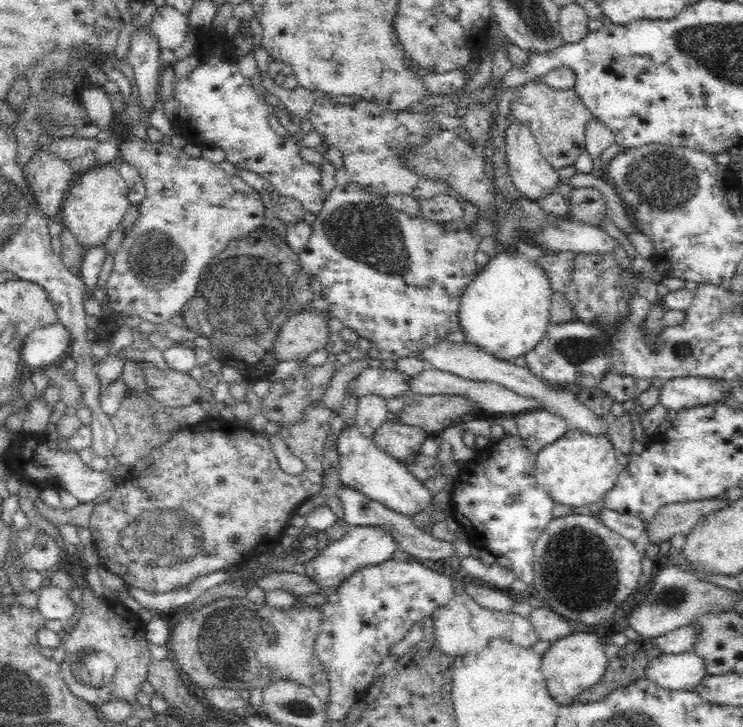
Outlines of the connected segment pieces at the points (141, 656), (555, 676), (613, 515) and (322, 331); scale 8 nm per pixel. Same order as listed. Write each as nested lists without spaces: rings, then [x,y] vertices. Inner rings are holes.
[[[84,588],[81,605],[84,614],[75,622],[74,630],[67,634],[59,633],[59,638],[65,649],[65,659],[61,662],[60,672],[68,688],[74,696],[88,702],[92,706],[100,706],[106,702],[122,700],[133,704],[136,702],[136,694],[140,692],[141,684],[147,680],[147,666],[152,660],[146,639],[145,622],[139,618],[139,614],[127,609],[122,603],[110,598],[99,599],[88,588]],[[102,651],[109,654],[116,663],[116,672],[111,683],[100,688],[88,688],[83,682],[75,681],[72,669],[72,654],[76,652]]]
[[[576,632],[551,644],[546,653],[542,655],[540,670],[546,679],[551,696],[561,706],[570,705],[578,699],[583,690],[602,680],[607,660],[605,646],[596,634]]]
[[[604,504],[593,508],[593,514],[614,532],[627,538],[630,542],[636,542],[642,532],[644,532],[644,521],[641,518],[610,510]]]
[[[303,307],[282,325],[276,340],[272,342],[272,353],[278,362],[288,359],[302,359],[315,350],[324,349],[330,329],[328,320],[320,312]]]

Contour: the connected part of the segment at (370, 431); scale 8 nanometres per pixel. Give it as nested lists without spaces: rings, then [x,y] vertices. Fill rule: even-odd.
[[[367,394],[359,398],[355,425],[362,435],[373,441],[374,432],[388,418],[390,412],[382,397]]]

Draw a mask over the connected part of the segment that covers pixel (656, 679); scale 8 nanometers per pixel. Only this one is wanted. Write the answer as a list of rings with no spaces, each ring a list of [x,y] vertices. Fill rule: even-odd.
[[[692,651],[681,654],[660,654],[648,660],[644,678],[668,690],[694,691],[706,676],[704,659]]]

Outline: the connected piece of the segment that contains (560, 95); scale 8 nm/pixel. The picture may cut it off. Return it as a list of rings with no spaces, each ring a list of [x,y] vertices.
[[[544,77],[531,78],[531,81],[520,86],[520,93],[512,100],[510,109],[508,120],[528,126],[541,156],[553,170],[571,166],[585,152],[585,127],[595,115],[582,103],[574,87],[552,88],[544,85]]]

